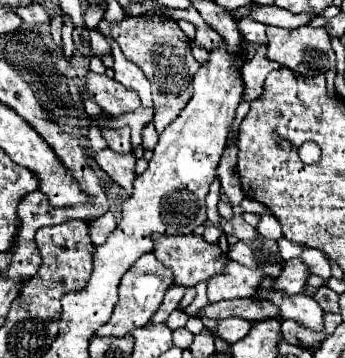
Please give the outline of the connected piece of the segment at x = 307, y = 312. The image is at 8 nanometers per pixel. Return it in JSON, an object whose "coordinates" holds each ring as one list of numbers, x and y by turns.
{"coordinates":[[272,293,268,297,268,301,280,309,280,315,276,319,280,319,280,321,294,319,296,323,300,323,300,325,304,325,312,331,322,331,324,329,324,317,322,317,324,313,312,297,302,295,302,293,292,295,292,297]]}

